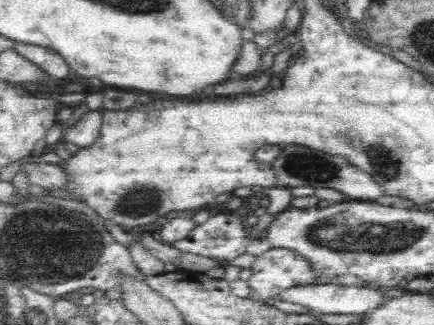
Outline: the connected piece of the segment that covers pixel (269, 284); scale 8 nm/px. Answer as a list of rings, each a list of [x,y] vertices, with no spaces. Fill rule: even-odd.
[[[272,246],[256,256],[250,268],[253,273],[248,280],[252,289],[250,298],[259,301],[277,296],[293,286],[313,283],[317,277],[311,263],[290,248]]]

